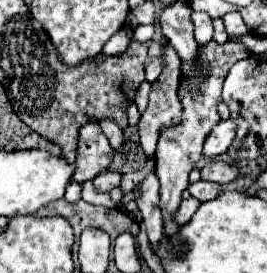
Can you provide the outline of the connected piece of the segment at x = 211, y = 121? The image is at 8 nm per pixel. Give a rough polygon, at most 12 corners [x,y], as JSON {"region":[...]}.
{"region":[[216,41],[182,61],[182,119],[160,131],[156,177],[164,235],[188,175],[218,125],[222,83],[250,57]]}

